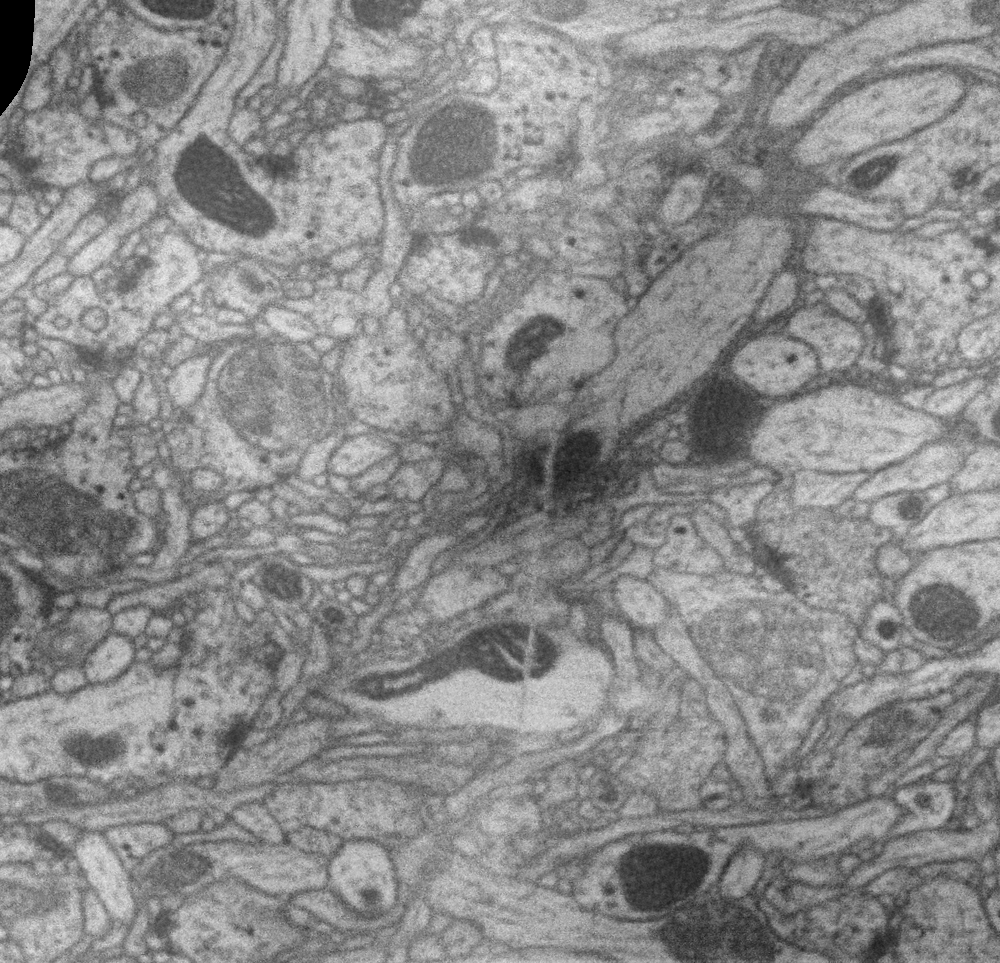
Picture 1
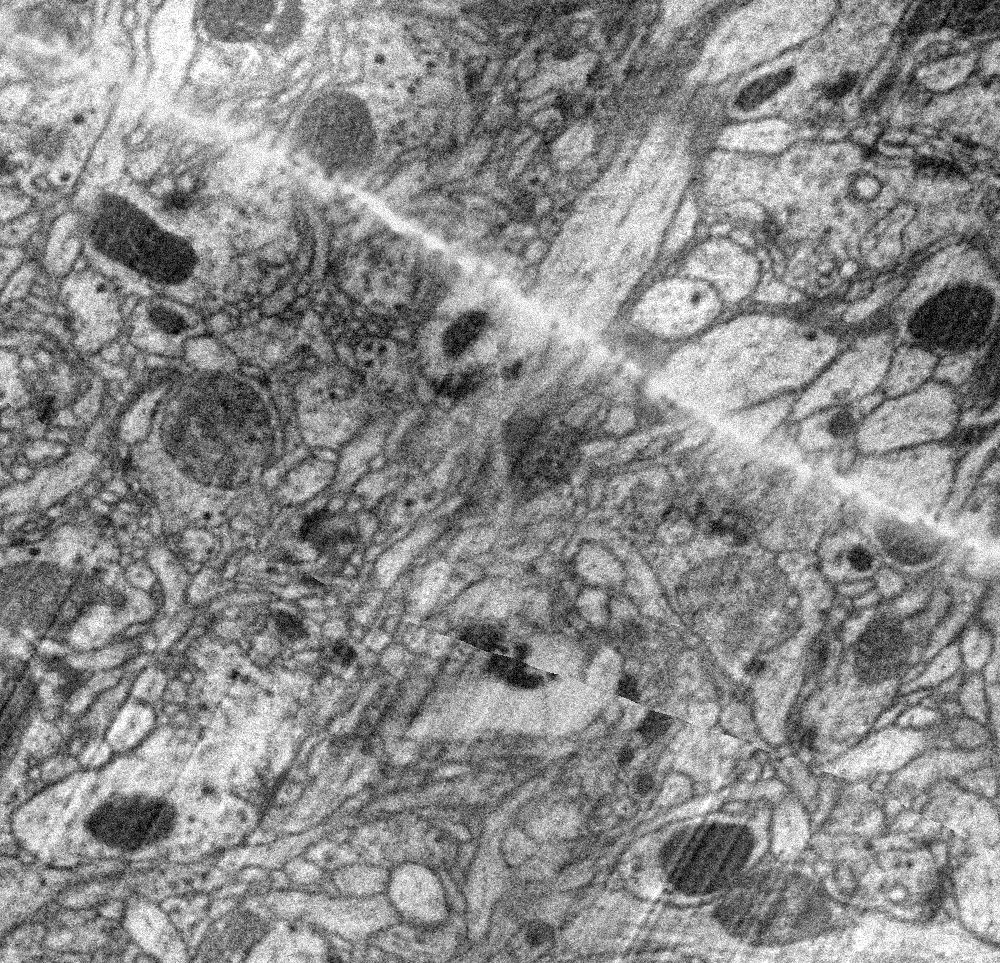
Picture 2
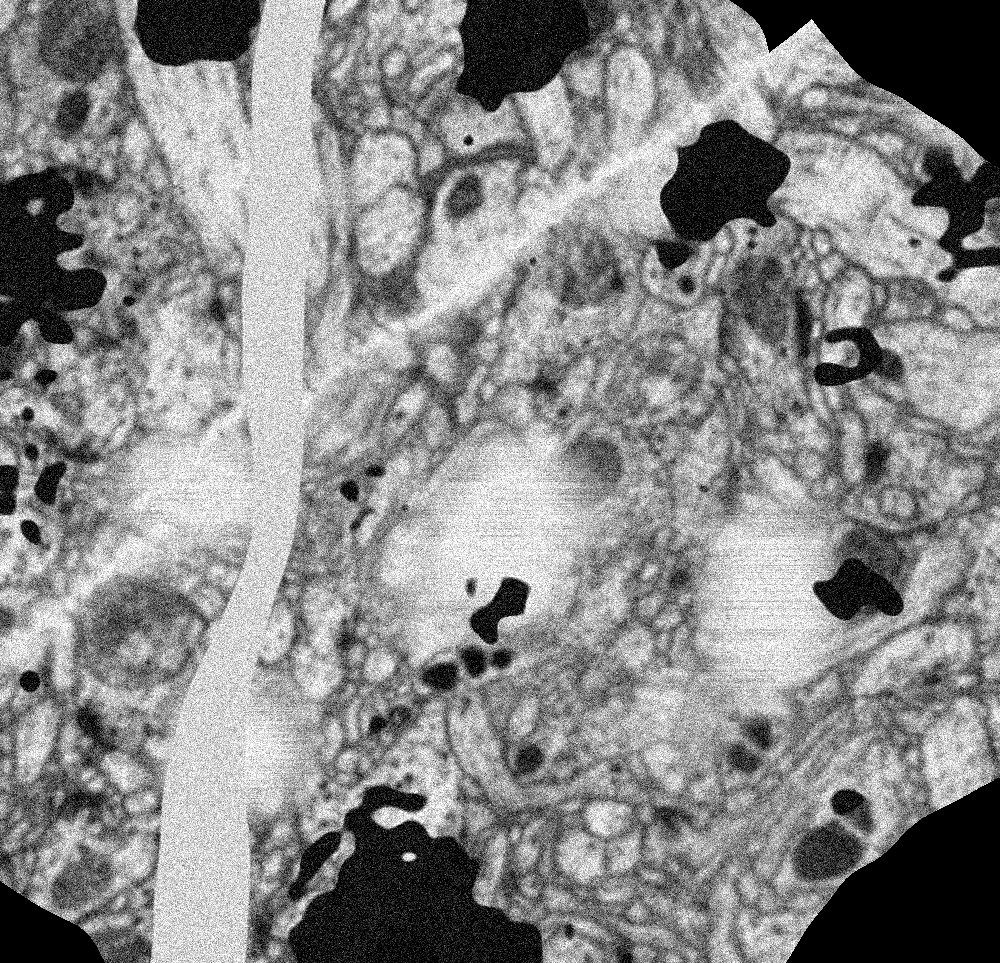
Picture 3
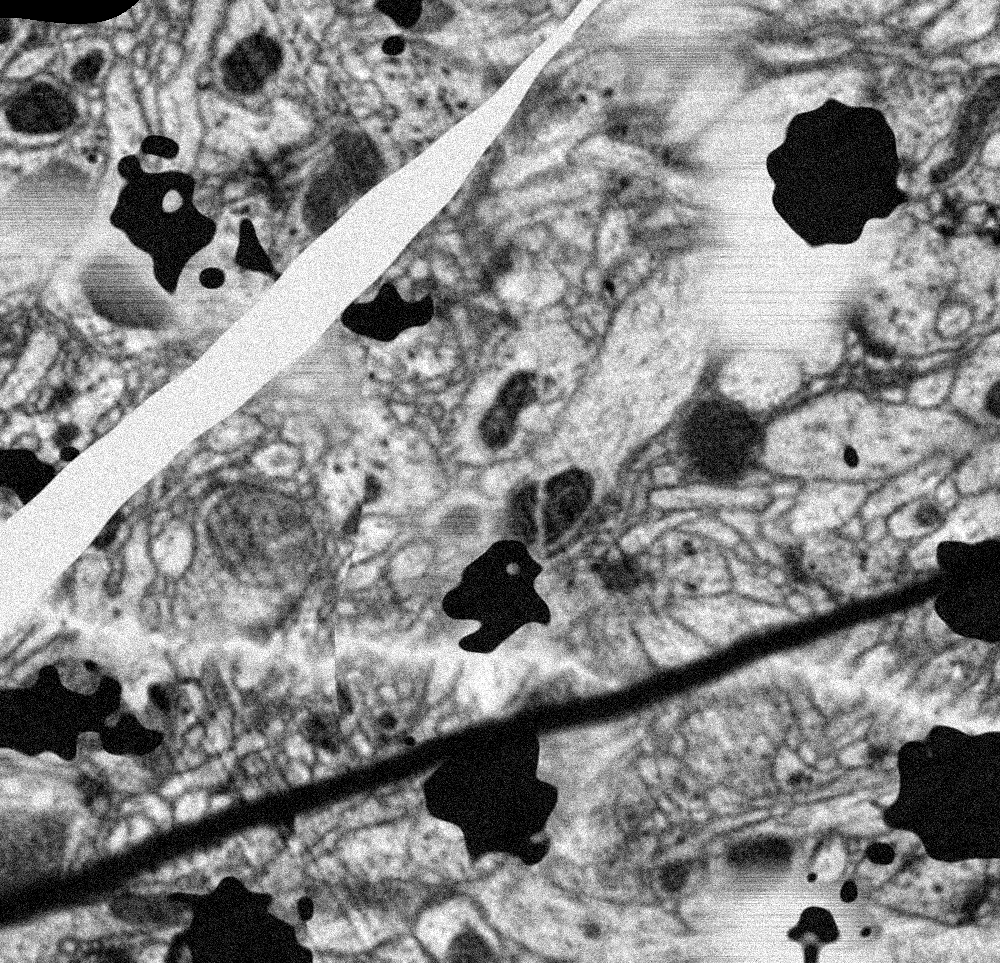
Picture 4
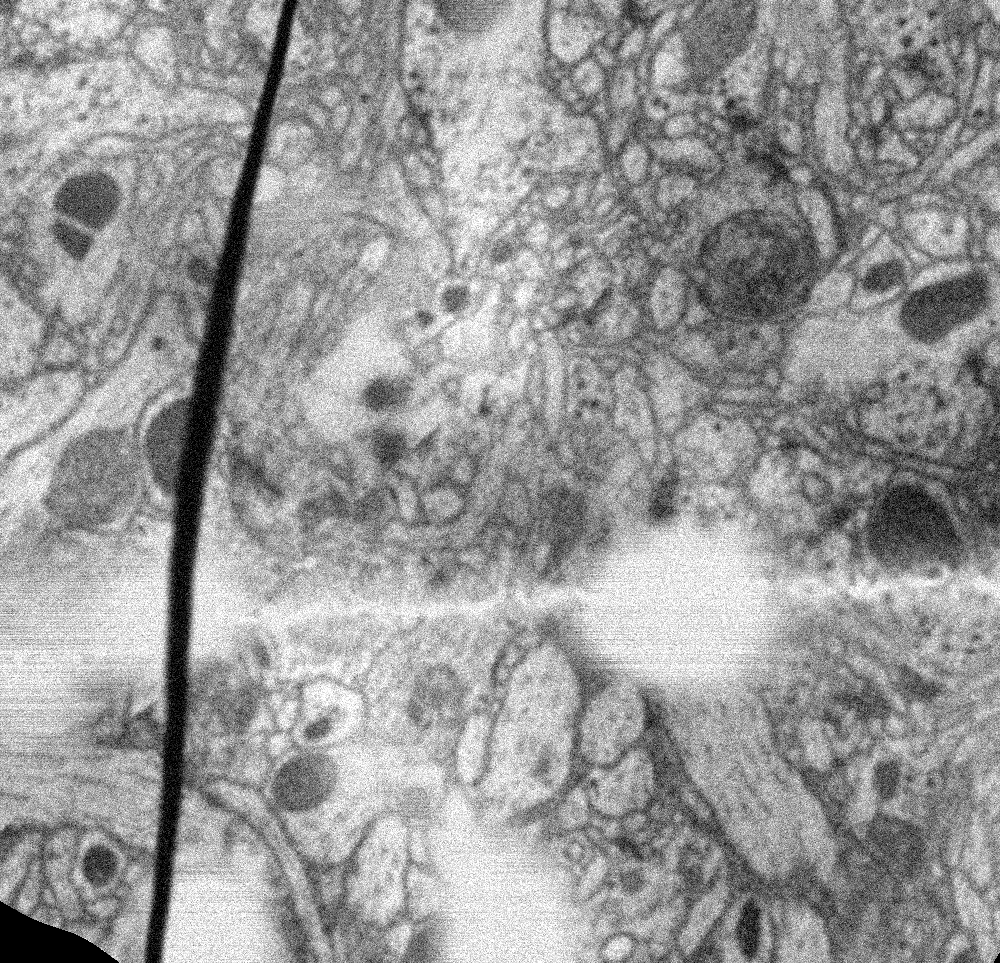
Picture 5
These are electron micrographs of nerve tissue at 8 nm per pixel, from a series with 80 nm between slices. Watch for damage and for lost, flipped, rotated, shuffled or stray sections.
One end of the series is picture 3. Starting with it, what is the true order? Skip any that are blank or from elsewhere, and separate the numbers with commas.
3, 5, 2, 1, 4

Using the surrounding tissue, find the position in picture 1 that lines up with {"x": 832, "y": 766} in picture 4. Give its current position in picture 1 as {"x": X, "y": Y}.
{"x": 759, "y": 794}

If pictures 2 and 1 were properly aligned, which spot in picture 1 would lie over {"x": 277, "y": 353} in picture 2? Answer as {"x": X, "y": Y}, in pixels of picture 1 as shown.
{"x": 346, "y": 327}

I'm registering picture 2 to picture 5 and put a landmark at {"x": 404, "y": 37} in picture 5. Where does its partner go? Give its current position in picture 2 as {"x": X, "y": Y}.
{"x": 214, "y": 849}

